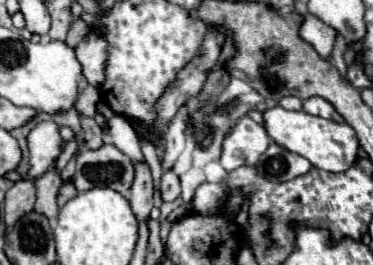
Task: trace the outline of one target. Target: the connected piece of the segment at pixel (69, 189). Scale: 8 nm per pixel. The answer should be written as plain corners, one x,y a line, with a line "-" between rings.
66,182
62,188
60,188
60,194
58,194
58,204
60,206
64,206
70,198
74,198
78,194
78,190
76,190
76,186
72,184
72,182

